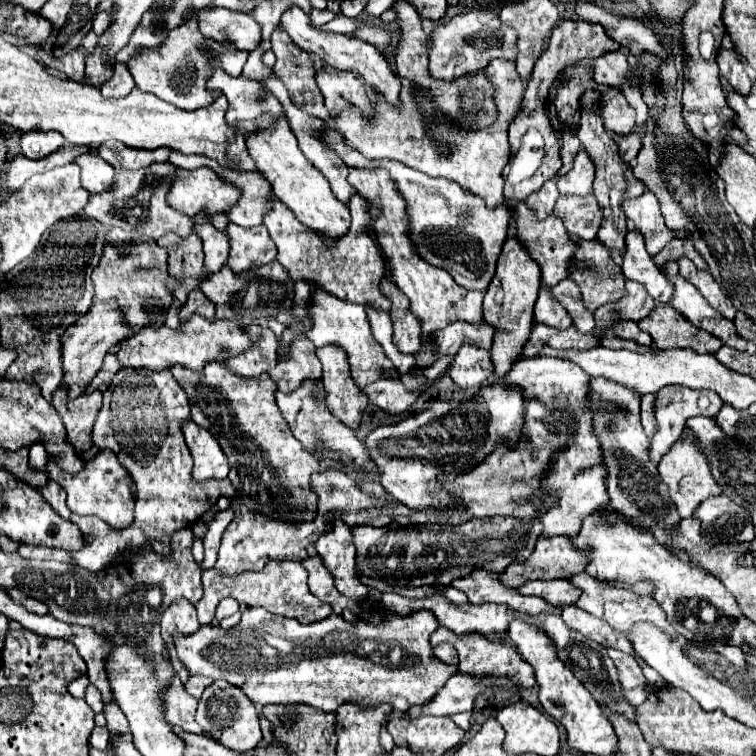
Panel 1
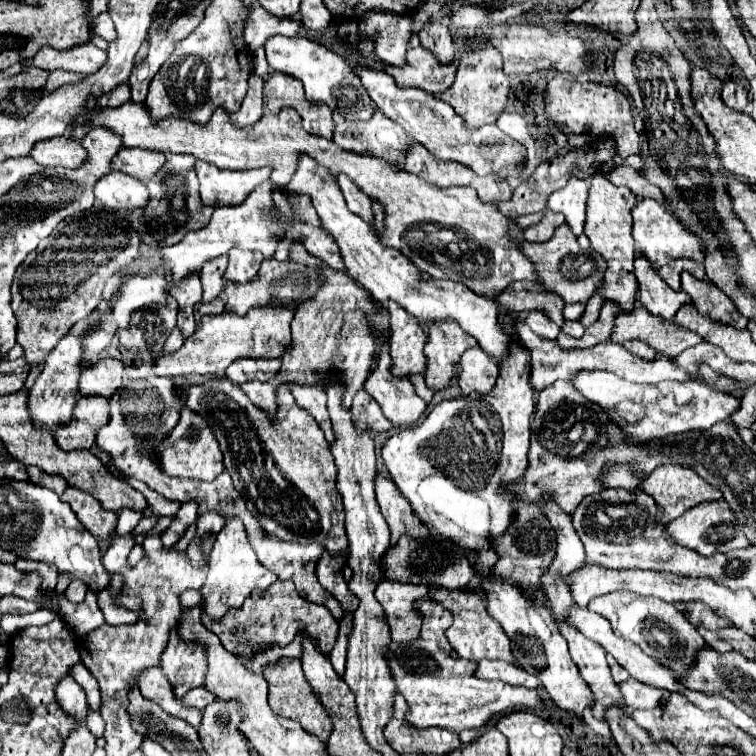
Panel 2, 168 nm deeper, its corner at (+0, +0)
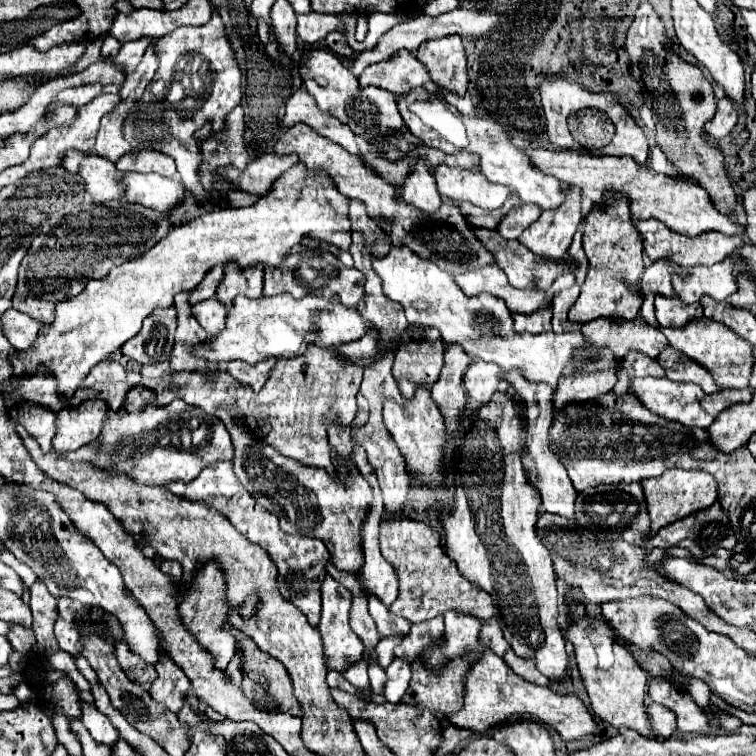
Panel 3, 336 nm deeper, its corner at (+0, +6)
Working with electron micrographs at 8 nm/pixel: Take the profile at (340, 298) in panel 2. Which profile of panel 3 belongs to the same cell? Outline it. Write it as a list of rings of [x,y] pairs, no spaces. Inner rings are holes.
[[[308,346],[308,350],[302,356],[286,360],[284,366],[276,366],[274,374],[270,374],[270,382],[266,382],[266,388],[262,388],[258,394],[254,394],[254,390],[250,390],[250,386],[238,386],[238,384],[226,386],[224,396],[228,396],[228,398],[224,400],[222,406],[236,408],[234,420],[238,420],[252,438],[256,438],[264,444],[270,444],[286,458],[292,458],[304,466],[322,468],[328,472],[330,478],[336,478],[336,468],[332,464],[326,426],[332,424],[336,418],[340,420],[342,426],[352,424],[352,420],[356,416],[356,394],[358,394],[358,388],[362,382],[362,372],[364,370],[358,370],[358,366],[340,364],[340,358],[334,352],[330,352],[328,348],[322,350],[318,346]]]

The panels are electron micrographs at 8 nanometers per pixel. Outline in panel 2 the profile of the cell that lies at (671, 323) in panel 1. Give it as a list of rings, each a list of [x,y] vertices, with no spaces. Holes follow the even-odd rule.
[[[644,306],[622,312],[614,322],[612,340],[620,344],[630,338],[640,338],[656,352],[666,352],[668,356],[678,356],[682,350],[704,342],[696,332],[688,332],[672,320],[654,316]]]

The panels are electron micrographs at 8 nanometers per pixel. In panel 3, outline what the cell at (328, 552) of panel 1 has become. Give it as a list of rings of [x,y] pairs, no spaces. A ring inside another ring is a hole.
[[[326,576],[324,582],[322,582],[322,618],[320,618],[318,630],[320,630],[320,636],[322,636],[324,658],[326,658],[328,670],[344,672],[350,664],[362,660],[364,644],[350,628],[350,622],[348,622],[350,606],[352,606],[352,594],[340,582],[336,582],[332,576]]]

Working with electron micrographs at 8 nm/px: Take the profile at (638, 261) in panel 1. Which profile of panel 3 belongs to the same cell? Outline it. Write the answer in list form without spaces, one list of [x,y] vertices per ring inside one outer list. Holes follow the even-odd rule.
[[[664,296],[656,298],[656,320],[662,328],[686,326],[688,322],[698,318],[704,318],[700,302],[684,304],[684,302],[678,302],[678,298],[664,298]]]

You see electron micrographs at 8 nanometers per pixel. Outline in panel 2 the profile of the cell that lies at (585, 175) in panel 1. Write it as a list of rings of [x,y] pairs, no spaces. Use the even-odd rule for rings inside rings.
[[[572,176],[564,188],[556,190],[548,198],[548,210],[564,214],[566,224],[572,228],[576,236],[584,232],[586,204],[588,204],[588,182],[576,176]]]

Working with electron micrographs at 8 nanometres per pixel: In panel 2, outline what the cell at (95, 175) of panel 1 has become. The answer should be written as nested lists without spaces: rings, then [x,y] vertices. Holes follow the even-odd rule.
[[[110,170],[94,184],[94,196],[108,208],[142,208],[148,204],[150,194],[142,180],[126,176],[124,172]]]

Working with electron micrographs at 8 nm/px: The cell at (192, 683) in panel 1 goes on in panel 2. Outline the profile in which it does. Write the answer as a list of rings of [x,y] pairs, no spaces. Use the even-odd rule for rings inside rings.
[[[198,686],[198,688],[192,688],[190,692],[186,692],[186,696],[182,700],[184,700],[184,704],[204,708],[206,704],[210,704],[210,700],[214,700],[214,694],[210,690],[206,690],[204,686]]]

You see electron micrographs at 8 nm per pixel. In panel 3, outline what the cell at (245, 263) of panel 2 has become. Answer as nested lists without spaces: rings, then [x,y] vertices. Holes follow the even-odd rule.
[[[234,262],[224,266],[224,278],[216,290],[218,300],[230,308],[236,296],[262,298],[262,266],[250,266],[250,270],[238,270]]]

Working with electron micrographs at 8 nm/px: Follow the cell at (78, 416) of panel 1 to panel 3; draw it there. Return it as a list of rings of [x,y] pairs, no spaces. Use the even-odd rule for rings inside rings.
[[[86,400],[76,408],[68,406],[68,408],[60,410],[56,416],[56,436],[54,436],[52,448],[56,452],[72,452],[72,450],[78,450],[80,446],[90,444],[92,440],[98,438],[106,412],[108,412],[108,406],[102,400]]]

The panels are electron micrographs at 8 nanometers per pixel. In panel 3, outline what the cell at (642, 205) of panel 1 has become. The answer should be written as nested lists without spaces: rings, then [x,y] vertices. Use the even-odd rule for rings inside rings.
[[[658,220],[636,222],[636,230],[642,236],[642,244],[644,244],[644,250],[646,250],[650,260],[662,260],[664,258],[664,260],[670,260],[678,266],[696,266],[696,264],[710,266],[714,262],[722,262],[738,246],[744,244],[742,236],[726,236],[726,234],[702,234],[702,238],[686,238],[686,236],[670,230],[668,226],[662,226],[662,222],[658,222]]]

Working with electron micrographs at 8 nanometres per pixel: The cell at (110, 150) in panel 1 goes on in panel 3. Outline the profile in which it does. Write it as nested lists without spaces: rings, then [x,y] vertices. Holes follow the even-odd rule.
[[[142,150],[142,152],[128,152],[118,162],[116,168],[122,172],[156,172],[162,176],[174,176],[176,164],[170,156]]]

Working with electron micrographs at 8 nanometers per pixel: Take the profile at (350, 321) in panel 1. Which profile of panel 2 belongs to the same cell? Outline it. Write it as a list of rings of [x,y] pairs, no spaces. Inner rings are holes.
[[[388,344],[380,346],[376,368],[370,372],[364,390],[382,406],[386,418],[398,426],[416,422],[426,410],[426,402],[414,392],[408,378],[398,378],[392,374],[392,362],[388,354]]]

